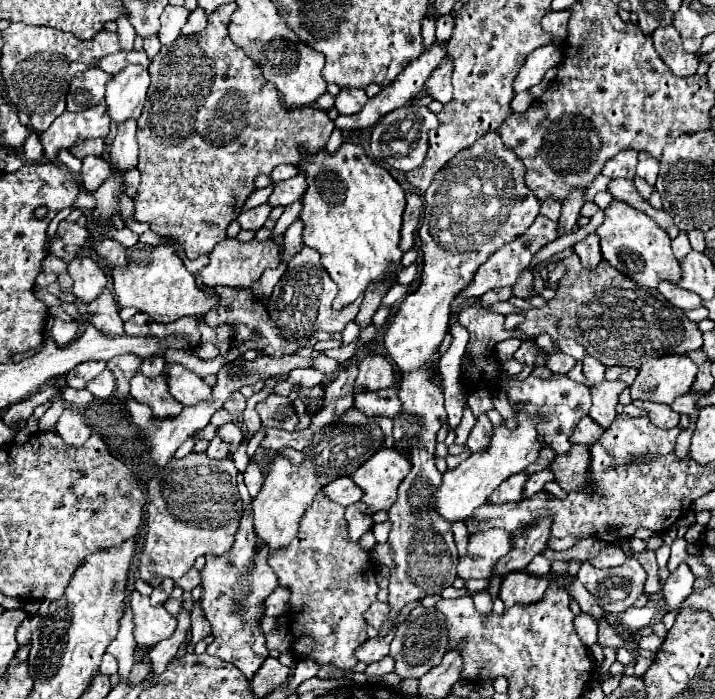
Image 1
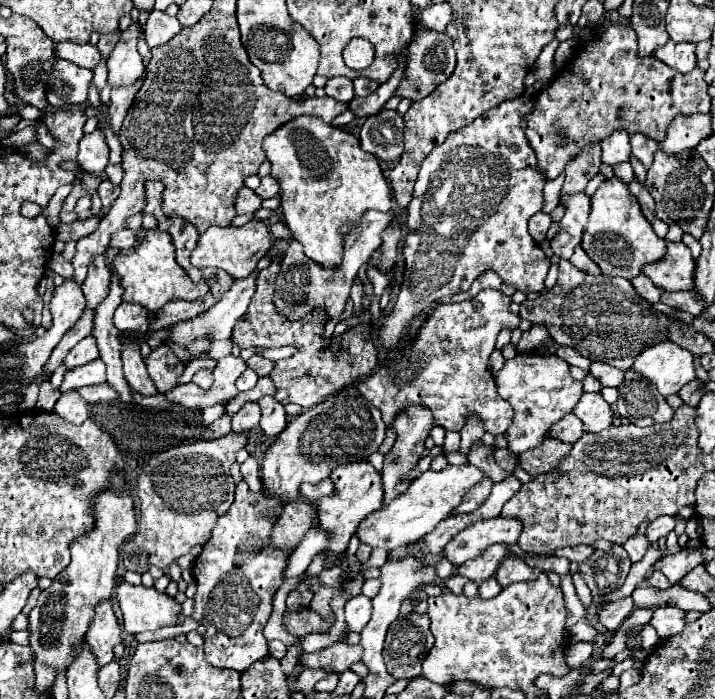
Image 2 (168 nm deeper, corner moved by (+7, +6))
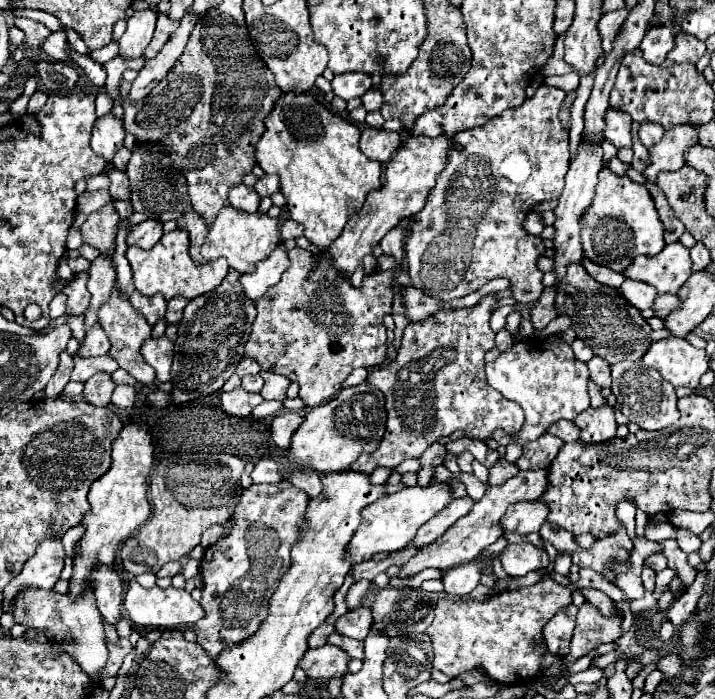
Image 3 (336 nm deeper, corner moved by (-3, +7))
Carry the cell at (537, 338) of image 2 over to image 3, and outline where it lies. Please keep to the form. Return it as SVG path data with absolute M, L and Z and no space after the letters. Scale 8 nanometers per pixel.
M546 287L544 293L540 295L538 303L530 309L530 321L534 323L536 329L544 329L552 319L558 317L558 313L554 309L554 297L556 297L554 287Z

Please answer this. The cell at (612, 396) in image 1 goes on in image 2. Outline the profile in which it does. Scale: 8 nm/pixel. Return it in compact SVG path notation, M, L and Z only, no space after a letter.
M582 394L580 402L574 408L574 414L584 422L586 432L602 432L612 424L610 404L602 398L602 394Z

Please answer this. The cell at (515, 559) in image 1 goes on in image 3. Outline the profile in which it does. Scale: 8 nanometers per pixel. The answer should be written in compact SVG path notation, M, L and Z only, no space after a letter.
M472 561L472 563L466 563L466 565L460 565L456 569L448 569L444 575L442 575L442 583L444 583L444 591L446 595L450 597L462 597L462 595L468 595L480 581L480 573L482 573L482 565L478 561Z

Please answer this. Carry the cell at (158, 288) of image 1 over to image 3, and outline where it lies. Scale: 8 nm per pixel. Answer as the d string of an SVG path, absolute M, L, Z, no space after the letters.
M182 229L164 233L162 239L152 249L128 247L126 259L130 261L130 267L132 267L134 287L144 295L160 293L164 295L166 301L176 295L184 299L194 299L198 295L204 295L216 289L216 285L220 285L220 281L228 271L228 263L224 259L218 259L212 263L194 263L188 253L188 233Z

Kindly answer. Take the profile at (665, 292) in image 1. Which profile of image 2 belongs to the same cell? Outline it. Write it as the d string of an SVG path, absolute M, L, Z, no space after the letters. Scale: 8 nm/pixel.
M640 274L632 280L632 286L636 288L636 292L650 304L656 304L662 296L664 290L658 290L658 286L654 286L654 282L650 282L650 278L646 278L646 274Z

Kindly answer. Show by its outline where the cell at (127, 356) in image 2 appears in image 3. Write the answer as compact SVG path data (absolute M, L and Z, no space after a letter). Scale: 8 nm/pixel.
M114 285L114 289L112 289L112 297L102 305L102 309L100 309L100 325L104 327L104 331L106 331L106 335L110 337L110 341L112 341L112 347L110 347L110 357L124 369L124 371L128 371L138 383L146 383L146 385L150 385L150 383L154 383L154 369L144 361L144 357L140 355L140 345L150 337L150 331L152 331L152 327L148 325L148 321L146 321L146 317L142 315L142 313L136 313L134 309L132 309L132 305L130 305L130 301L126 299L126 297L120 297L120 291L116 289L116 285Z

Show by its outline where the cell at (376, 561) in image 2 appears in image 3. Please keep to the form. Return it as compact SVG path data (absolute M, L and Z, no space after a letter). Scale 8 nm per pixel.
M360 581L360 583L352 585L350 591L348 591L348 595L346 595L348 607L350 607L350 609L360 607L360 605L364 603L364 599L366 599L368 593L370 593L370 583L368 583L368 581Z

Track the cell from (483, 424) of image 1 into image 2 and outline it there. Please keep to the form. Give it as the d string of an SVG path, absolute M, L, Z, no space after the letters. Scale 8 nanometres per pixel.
M484 442L474 444L474 446L470 448L470 452L468 452L468 460L470 460L474 466L478 466L478 468L486 474L486 478L490 478L490 480L494 480L494 482L500 482L500 480L504 480L504 478L508 476L508 472L504 472L504 470L496 464L496 460L494 460L494 446L486 446Z

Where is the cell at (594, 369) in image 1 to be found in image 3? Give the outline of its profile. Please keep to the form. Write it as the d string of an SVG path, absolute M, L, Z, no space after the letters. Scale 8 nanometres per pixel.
M576 339L576 341L572 343L572 349L574 349L576 359L578 359L578 361L584 361L584 363L586 363L586 361L590 361L590 359L592 359L592 355L594 355L594 353L592 353L592 349L590 349L582 339Z

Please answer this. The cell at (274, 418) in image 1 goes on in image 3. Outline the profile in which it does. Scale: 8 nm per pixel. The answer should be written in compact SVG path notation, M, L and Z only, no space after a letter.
M280 411L272 421L272 439L274 439L274 443L282 449L288 449L292 433L296 433L296 429L302 423L304 423L304 417L300 413Z

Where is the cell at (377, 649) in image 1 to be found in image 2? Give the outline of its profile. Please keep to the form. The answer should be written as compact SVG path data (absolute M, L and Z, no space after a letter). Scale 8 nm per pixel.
M338 642L320 652L312 652L312 654L304 652L300 656L300 662L306 664L306 668L324 668L336 672L344 672L346 668L350 668L360 660L362 660L362 646L348 642Z

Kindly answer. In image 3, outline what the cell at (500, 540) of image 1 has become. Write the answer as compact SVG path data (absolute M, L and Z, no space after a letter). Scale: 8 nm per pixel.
M522 501L512 505L502 517L504 531L516 531L520 535L540 531L548 517L548 505L544 501Z

